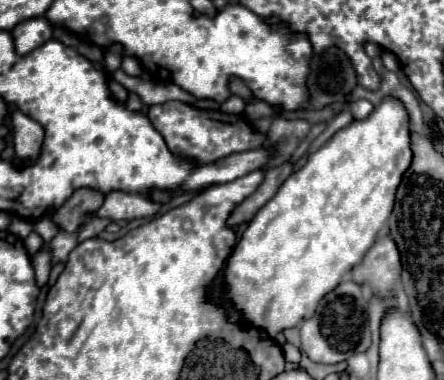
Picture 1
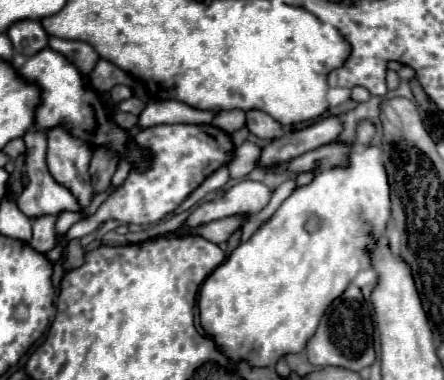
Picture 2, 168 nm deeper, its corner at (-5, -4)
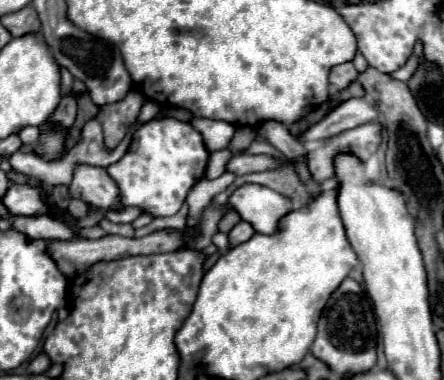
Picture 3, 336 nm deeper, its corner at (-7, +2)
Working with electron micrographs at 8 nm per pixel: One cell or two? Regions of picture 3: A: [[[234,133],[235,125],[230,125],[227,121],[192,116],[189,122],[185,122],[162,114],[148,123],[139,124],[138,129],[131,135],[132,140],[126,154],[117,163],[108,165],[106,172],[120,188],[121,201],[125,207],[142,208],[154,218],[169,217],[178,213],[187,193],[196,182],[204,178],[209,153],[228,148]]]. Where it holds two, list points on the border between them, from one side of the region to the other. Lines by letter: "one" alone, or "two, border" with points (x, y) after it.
A: two, border (189, 122), (202, 137), (202, 142), (209, 152)

